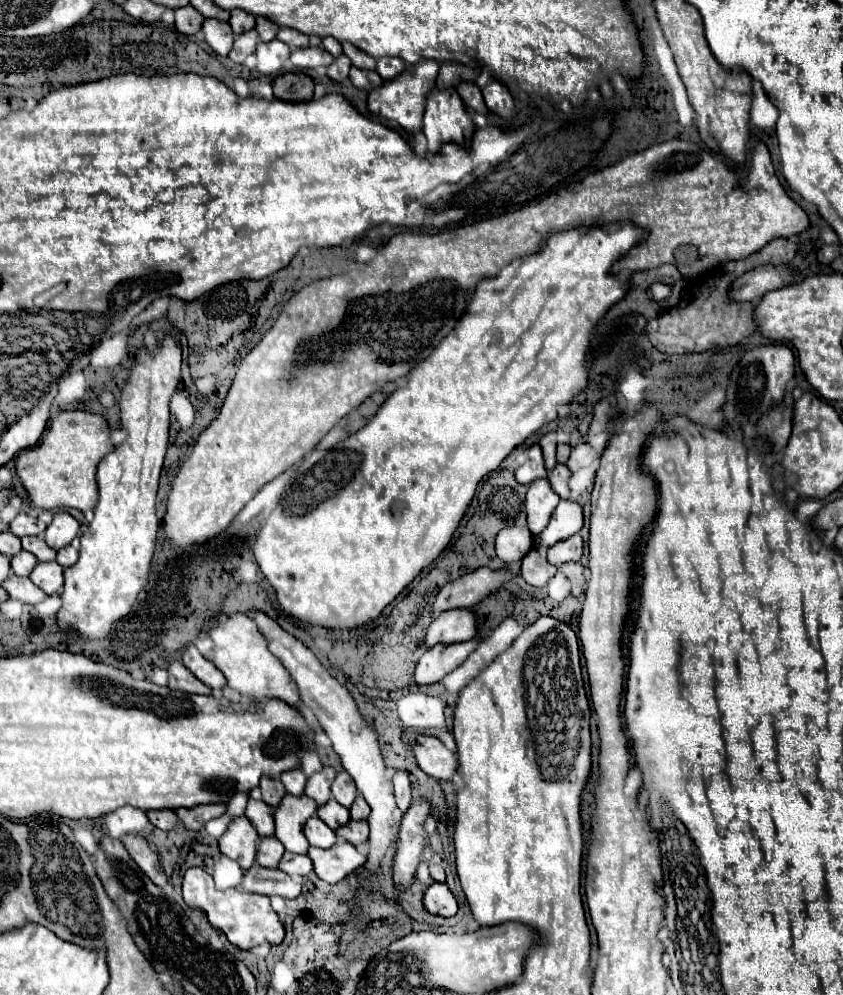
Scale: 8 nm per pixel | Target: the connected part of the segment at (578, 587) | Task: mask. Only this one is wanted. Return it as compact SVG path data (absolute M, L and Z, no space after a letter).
M565 563L565 565L561 565L561 569L573 585L573 595L579 597L585 591L585 583L587 583L585 581L585 567L581 563Z

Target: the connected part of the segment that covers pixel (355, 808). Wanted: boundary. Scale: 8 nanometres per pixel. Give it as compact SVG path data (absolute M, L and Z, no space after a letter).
M361 795L353 801L349 813L351 813L351 819L367 819L369 817L369 805L365 803L365 799Z

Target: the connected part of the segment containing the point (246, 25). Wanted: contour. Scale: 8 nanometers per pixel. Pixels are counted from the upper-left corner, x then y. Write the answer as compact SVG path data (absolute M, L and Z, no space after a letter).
M233 9L229 25L233 27L235 35L241 35L241 33L245 33L245 31L249 31L249 29L255 27L255 17L249 15L249 13L245 13L245 11L241 11L241 9Z

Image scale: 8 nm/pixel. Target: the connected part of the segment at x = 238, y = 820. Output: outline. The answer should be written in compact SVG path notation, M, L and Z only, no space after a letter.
M233 817L227 831L219 837L219 849L229 859L237 861L241 869L249 869L255 861L257 851L257 831L253 829L251 821L247 817Z

